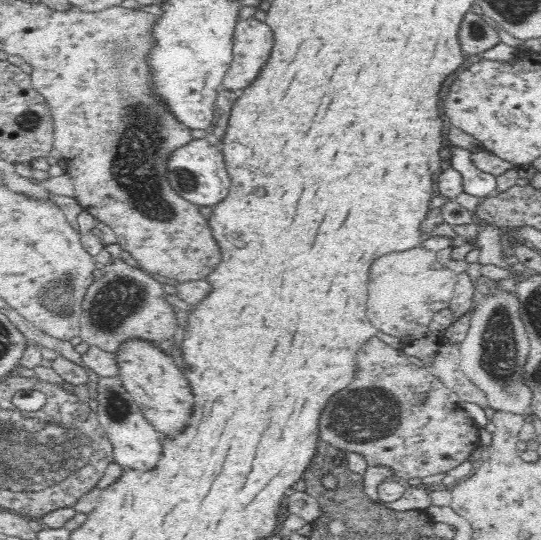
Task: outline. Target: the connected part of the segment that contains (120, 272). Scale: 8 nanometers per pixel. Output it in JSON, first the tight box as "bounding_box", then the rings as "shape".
{"bounding_box":[80,245,177,352],"shape":[[[111,245],[106,249],[113,255],[114,263],[106,266],[103,276],[94,279],[86,290],[80,313],[80,337],[89,345],[114,352],[117,346],[129,338],[144,338],[159,343],[163,338],[173,337],[177,320],[171,306],[164,298],[159,281],[145,274],[145,269],[134,268],[121,261],[121,247]]]}

